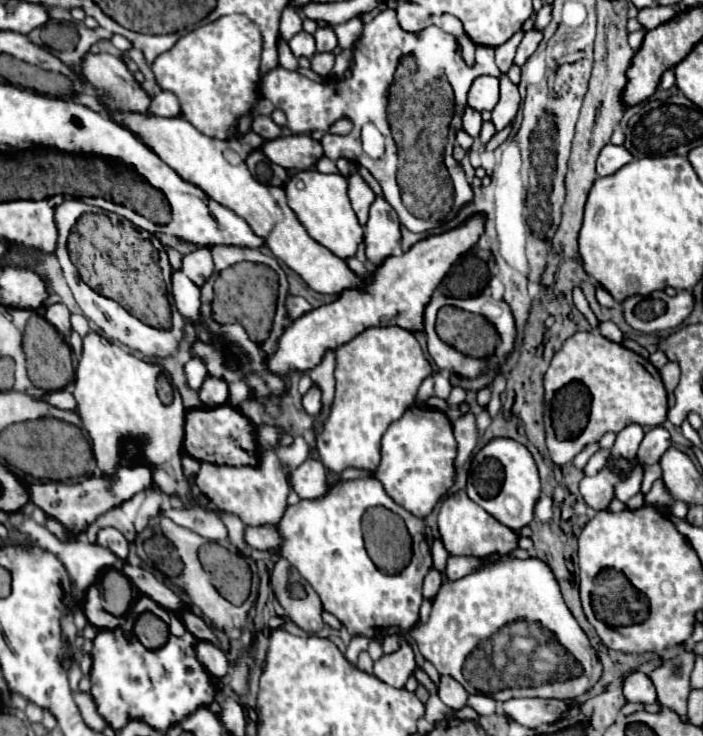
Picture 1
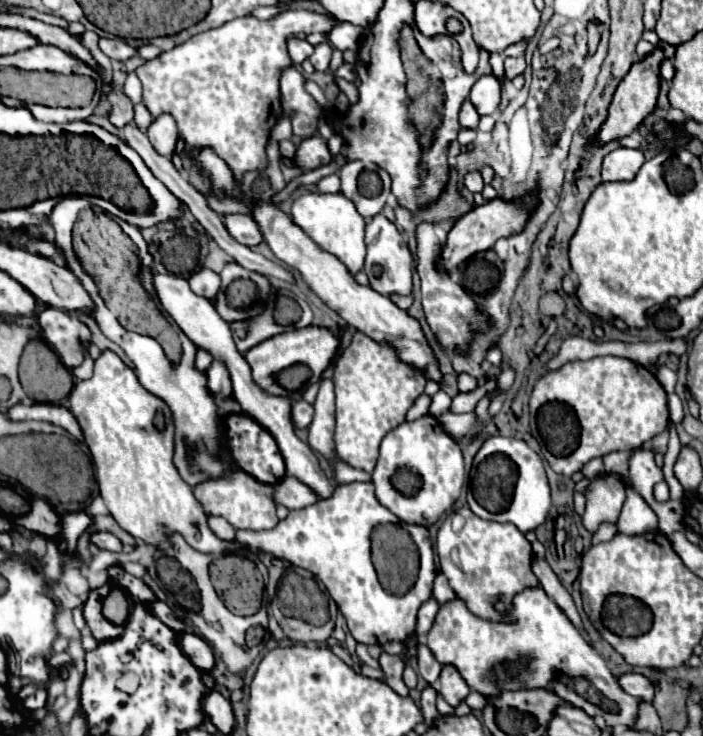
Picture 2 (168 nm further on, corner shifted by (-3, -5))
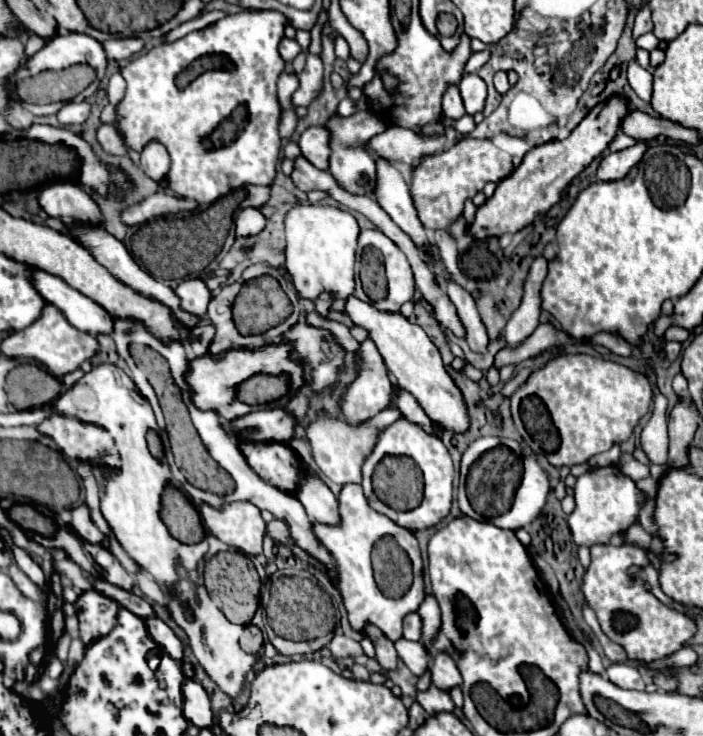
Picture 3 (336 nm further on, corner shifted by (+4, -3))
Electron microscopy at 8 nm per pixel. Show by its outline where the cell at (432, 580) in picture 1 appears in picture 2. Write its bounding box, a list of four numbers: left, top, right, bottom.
[417,598,439,636]

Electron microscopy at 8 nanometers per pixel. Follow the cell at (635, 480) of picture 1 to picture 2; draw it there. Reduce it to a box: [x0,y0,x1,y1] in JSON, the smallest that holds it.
[583,476,625,532]

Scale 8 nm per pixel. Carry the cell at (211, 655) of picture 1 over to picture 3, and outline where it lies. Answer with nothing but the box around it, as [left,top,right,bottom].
[144,616,182,660]

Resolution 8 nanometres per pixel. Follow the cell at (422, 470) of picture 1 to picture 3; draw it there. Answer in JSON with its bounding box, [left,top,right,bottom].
[362,420,454,532]

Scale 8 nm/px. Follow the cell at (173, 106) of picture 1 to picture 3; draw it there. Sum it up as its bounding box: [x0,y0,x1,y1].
[140,144,170,182]

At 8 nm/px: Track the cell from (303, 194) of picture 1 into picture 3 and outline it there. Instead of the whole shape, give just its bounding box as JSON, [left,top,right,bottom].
[286,204,360,314]

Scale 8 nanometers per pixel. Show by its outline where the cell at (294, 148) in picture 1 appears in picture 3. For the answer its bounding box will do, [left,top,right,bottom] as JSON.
[298,126,330,170]

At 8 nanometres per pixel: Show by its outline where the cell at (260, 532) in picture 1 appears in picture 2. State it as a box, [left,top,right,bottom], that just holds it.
[69,352,243,552]

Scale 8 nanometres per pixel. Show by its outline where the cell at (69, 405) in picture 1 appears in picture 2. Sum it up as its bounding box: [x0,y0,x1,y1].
[7,404,83,442]

